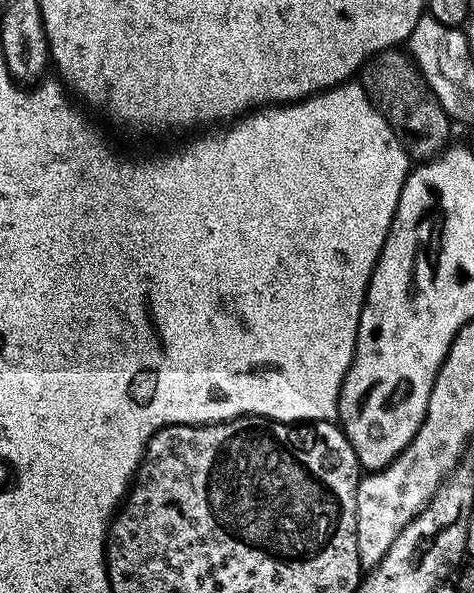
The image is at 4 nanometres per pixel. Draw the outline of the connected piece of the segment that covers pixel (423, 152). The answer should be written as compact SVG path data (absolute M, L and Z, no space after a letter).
M405 50L382 51L367 59L360 72L360 82L368 97L374 100L378 112L385 115L394 128L396 137L411 160L429 161L446 150L451 142L452 120L446 115L436 93L425 83L417 65Z

